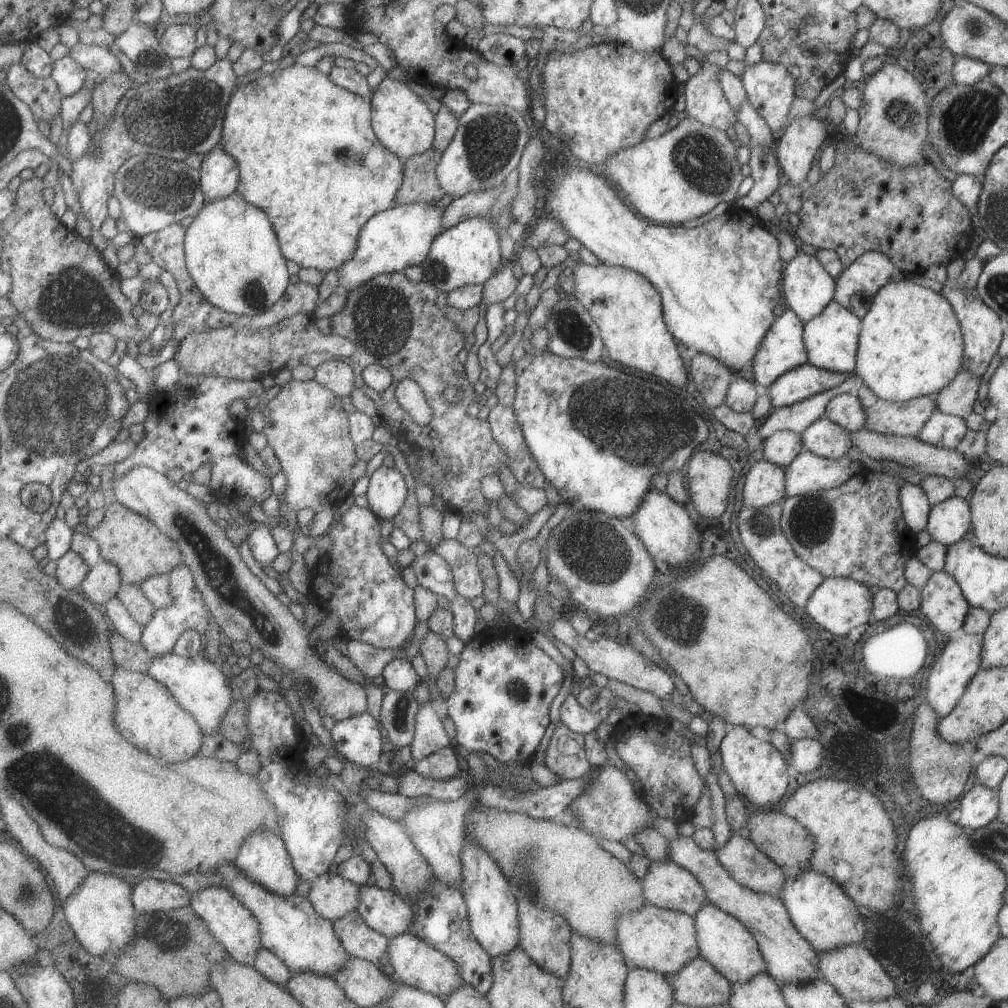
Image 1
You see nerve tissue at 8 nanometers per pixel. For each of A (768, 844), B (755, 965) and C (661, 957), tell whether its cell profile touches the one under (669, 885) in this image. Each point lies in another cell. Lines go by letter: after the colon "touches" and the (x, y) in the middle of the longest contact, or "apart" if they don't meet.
A: apart
B: touches (699, 908)
C: touches (670, 909)

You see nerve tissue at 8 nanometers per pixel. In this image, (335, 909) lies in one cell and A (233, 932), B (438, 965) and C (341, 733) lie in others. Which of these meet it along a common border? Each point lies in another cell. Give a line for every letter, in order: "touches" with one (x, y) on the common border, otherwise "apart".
A: apart
B: apart
C: apart

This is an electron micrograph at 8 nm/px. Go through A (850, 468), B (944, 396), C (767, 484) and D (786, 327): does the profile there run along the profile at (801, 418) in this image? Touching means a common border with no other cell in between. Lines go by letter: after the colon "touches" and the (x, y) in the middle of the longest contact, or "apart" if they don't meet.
A: apart
B: apart
C: apart
D: apart

